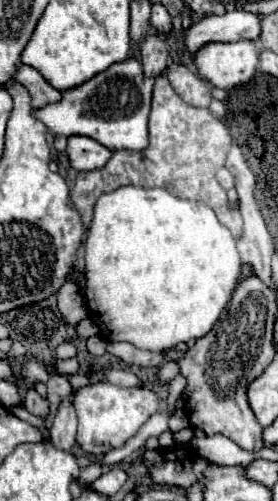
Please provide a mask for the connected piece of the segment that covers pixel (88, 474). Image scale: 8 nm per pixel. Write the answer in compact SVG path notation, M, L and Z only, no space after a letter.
M93 464L93 466L85 468L85 470L81 470L79 484L91 484L91 482L95 482L99 476L101 476L101 466L99 466L99 464Z

